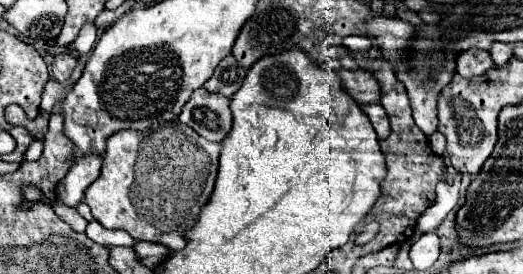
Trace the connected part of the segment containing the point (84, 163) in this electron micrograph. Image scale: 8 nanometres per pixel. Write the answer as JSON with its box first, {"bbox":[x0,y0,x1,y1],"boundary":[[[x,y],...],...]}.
{"bbox":[56,156,102,206],"boundary":[[[100,156],[78,158],[68,170],[68,174],[56,186],[56,198],[66,206],[78,206],[84,198],[86,188],[98,178],[100,166],[102,166]]]}

